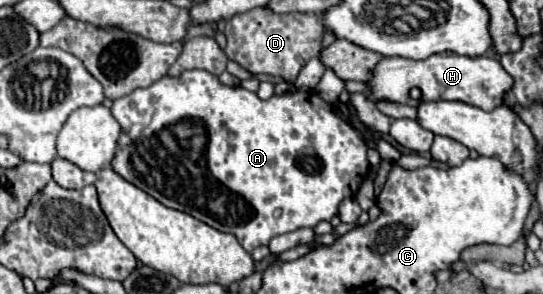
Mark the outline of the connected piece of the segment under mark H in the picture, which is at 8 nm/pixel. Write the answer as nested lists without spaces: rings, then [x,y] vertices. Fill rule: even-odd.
[[[436,53],[430,55],[424,61],[414,61],[414,59],[404,59],[404,57],[386,57],[374,67],[374,77],[368,83],[370,89],[370,99],[388,99],[404,105],[416,105],[408,97],[408,91],[412,87],[422,89],[422,95],[426,101],[438,101],[438,99],[448,99],[448,101],[466,101],[474,107],[480,109],[496,109],[504,103],[504,95],[512,89],[514,79],[504,71],[498,59],[482,55],[476,59],[458,55],[458,53]]]

